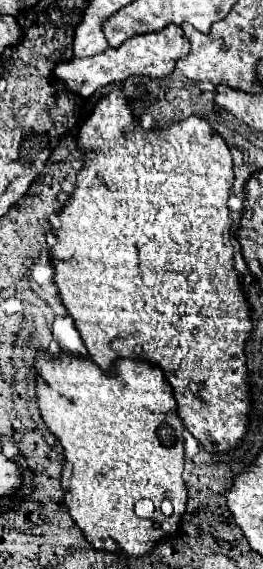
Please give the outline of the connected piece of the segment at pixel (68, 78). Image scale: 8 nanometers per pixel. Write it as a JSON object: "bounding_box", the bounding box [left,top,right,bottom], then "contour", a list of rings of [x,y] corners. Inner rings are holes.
{"bounding_box":[54,25,190,97],"contour":[[[166,25],[162,31],[144,33],[130,37],[124,45],[118,49],[106,49],[100,55],[94,57],[74,57],[70,61],[58,63],[58,69],[54,69],[54,85],[62,85],[64,89],[70,89],[70,93],[76,93],[80,97],[90,97],[98,87],[124,81],[130,75],[150,75],[150,77],[168,77],[174,71],[174,63],[190,52],[190,42],[184,37],[182,29],[178,25]]]}

